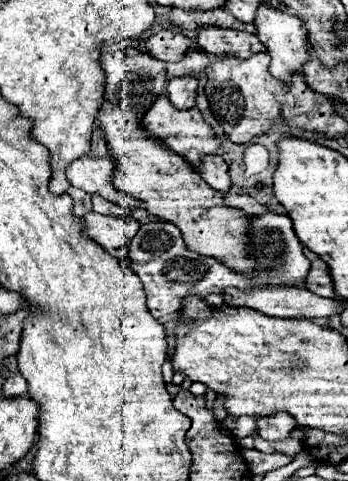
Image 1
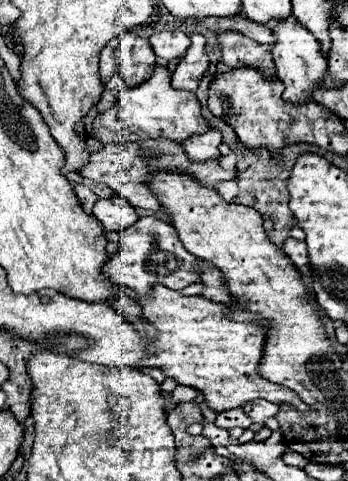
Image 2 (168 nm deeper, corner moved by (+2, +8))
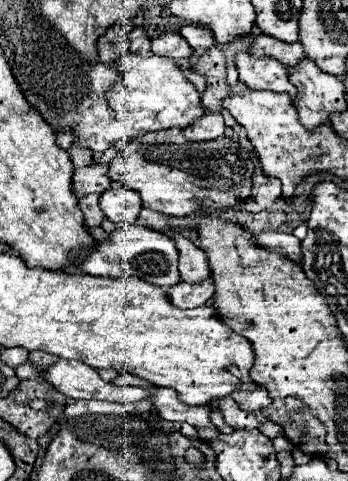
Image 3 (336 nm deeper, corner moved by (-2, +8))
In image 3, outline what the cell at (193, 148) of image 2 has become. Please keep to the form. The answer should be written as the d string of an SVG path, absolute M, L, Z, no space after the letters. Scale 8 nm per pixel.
M205 112L201 118L193 120L185 130L185 136L193 142L203 142L203 140L213 140L225 132L223 116L219 112Z

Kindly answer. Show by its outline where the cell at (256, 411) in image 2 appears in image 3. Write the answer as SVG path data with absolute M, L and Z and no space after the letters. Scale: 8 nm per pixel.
M265 388L235 390L231 396L233 396L233 400L239 404L239 408L245 410L245 412L257 412L257 410L263 410L265 406L271 404Z

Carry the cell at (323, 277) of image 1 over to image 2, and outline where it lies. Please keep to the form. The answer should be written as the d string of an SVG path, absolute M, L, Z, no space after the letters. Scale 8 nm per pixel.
M287 238L285 246L283 246L285 254L293 260L293 264L297 266L297 270L303 276L311 276L311 264L309 264L309 256L307 256L307 244L299 242L295 238Z

